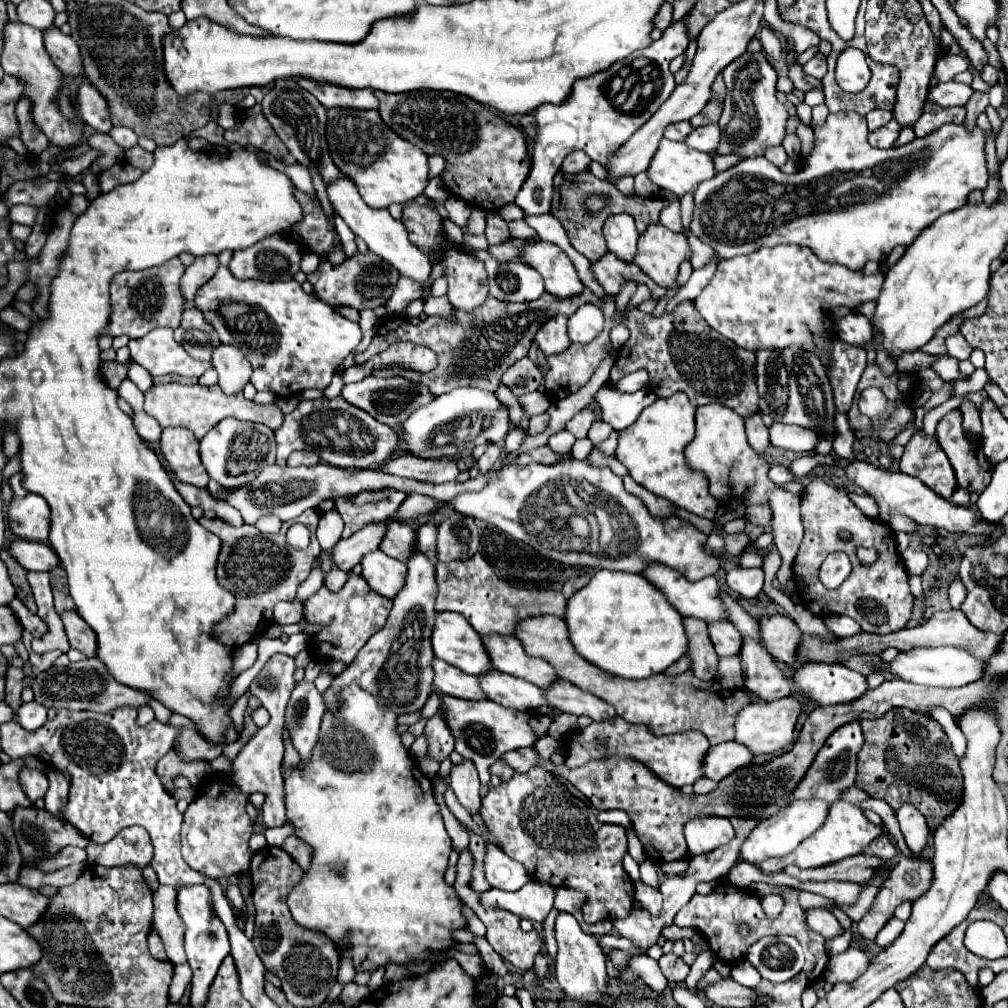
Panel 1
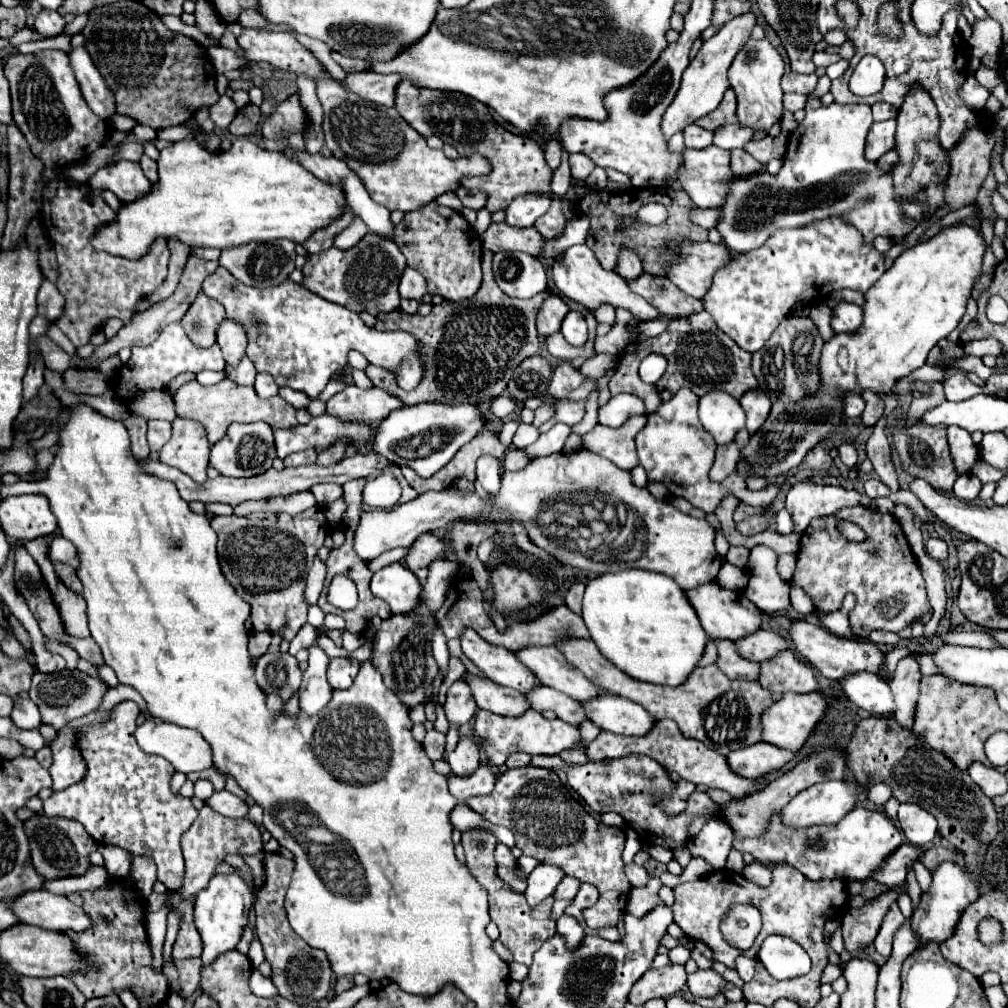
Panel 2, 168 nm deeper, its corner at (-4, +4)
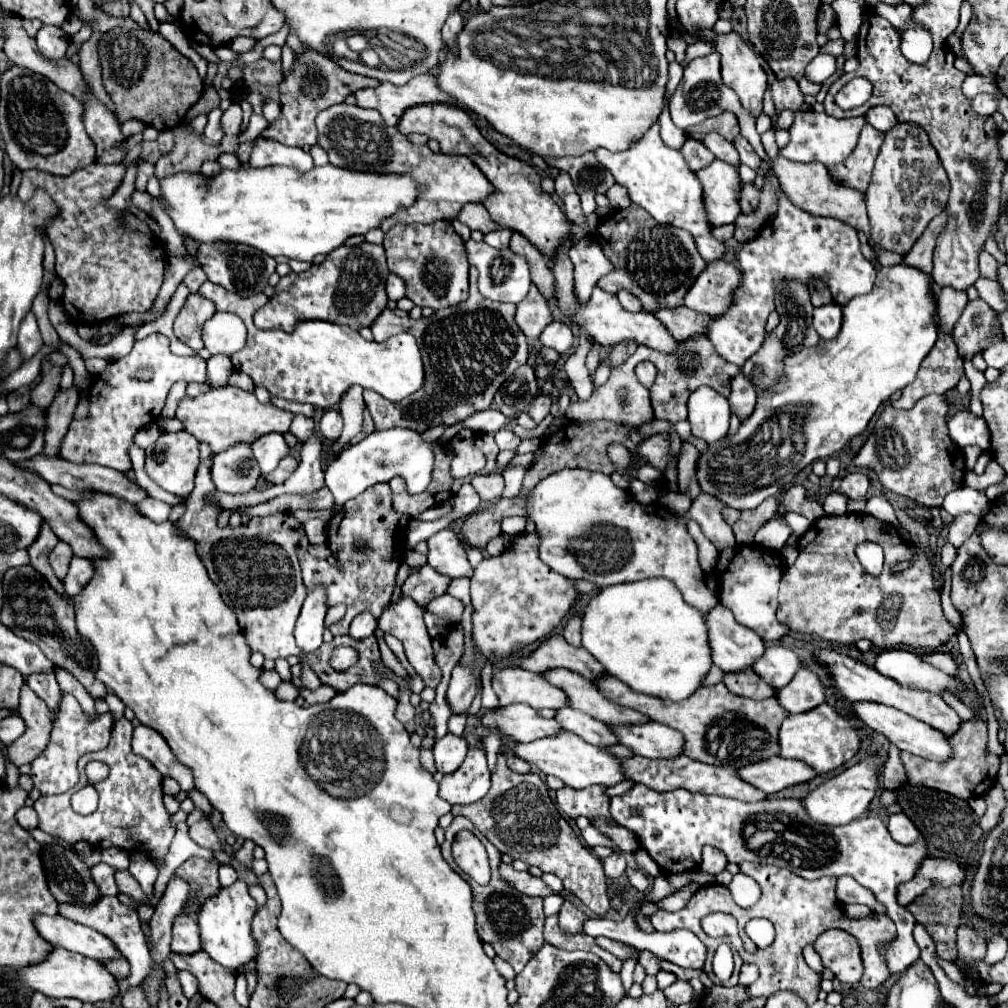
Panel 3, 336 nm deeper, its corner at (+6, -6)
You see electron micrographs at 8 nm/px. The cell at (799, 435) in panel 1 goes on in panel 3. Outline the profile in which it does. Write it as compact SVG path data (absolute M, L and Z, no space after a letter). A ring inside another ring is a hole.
M960 410L954 416L948 416L948 434L954 444L964 446L980 446L988 450L990 444L990 428L982 416L974 416L970 410Z

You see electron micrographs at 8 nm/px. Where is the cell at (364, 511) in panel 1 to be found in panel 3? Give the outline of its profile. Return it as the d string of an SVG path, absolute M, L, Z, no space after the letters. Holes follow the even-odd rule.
M374 484L356 498L348 500L342 510L330 520L328 524L328 544L330 550L336 558L336 566L330 566L326 560L316 560L310 558L308 554L304 556L302 566L302 576L306 590L312 592L318 586L324 586L326 590L326 604L336 606L344 604L346 614L342 620L330 626L330 632L334 636L348 634L350 622L362 614L370 612L374 616L382 614L382 606L390 600L394 588L396 588L396 572L400 566L400 556L404 550L406 542L406 526L410 522L410 516L400 514L392 508L392 490L390 486L384 484ZM354 540L360 542L370 542L372 548L366 552L356 554L352 550Z

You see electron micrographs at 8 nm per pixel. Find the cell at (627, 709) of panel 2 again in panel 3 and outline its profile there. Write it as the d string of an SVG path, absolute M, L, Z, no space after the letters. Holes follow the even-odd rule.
M644 722L644 724L624 724L624 726L610 726L614 736L622 746L632 750L634 754L646 758L674 758L682 754L684 738L676 730L658 724L658 722Z

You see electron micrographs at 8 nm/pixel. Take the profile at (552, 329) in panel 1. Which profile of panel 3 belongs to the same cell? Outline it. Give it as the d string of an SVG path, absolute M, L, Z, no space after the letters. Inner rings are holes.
M532 284L528 296L518 304L518 310L516 310L516 322L518 322L520 330L526 334L528 340L538 340L540 334L542 334L542 330L552 320L554 318L552 318L548 300Z

